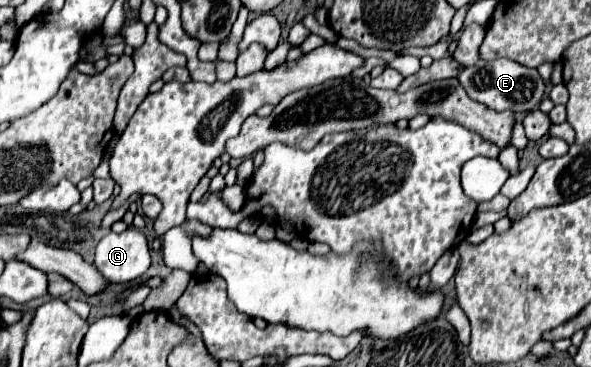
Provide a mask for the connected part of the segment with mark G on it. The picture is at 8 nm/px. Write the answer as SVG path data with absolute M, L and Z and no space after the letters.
M129 227L123 233L107 233L95 251L95 267L111 283L129 283L151 265L149 245L143 231Z

